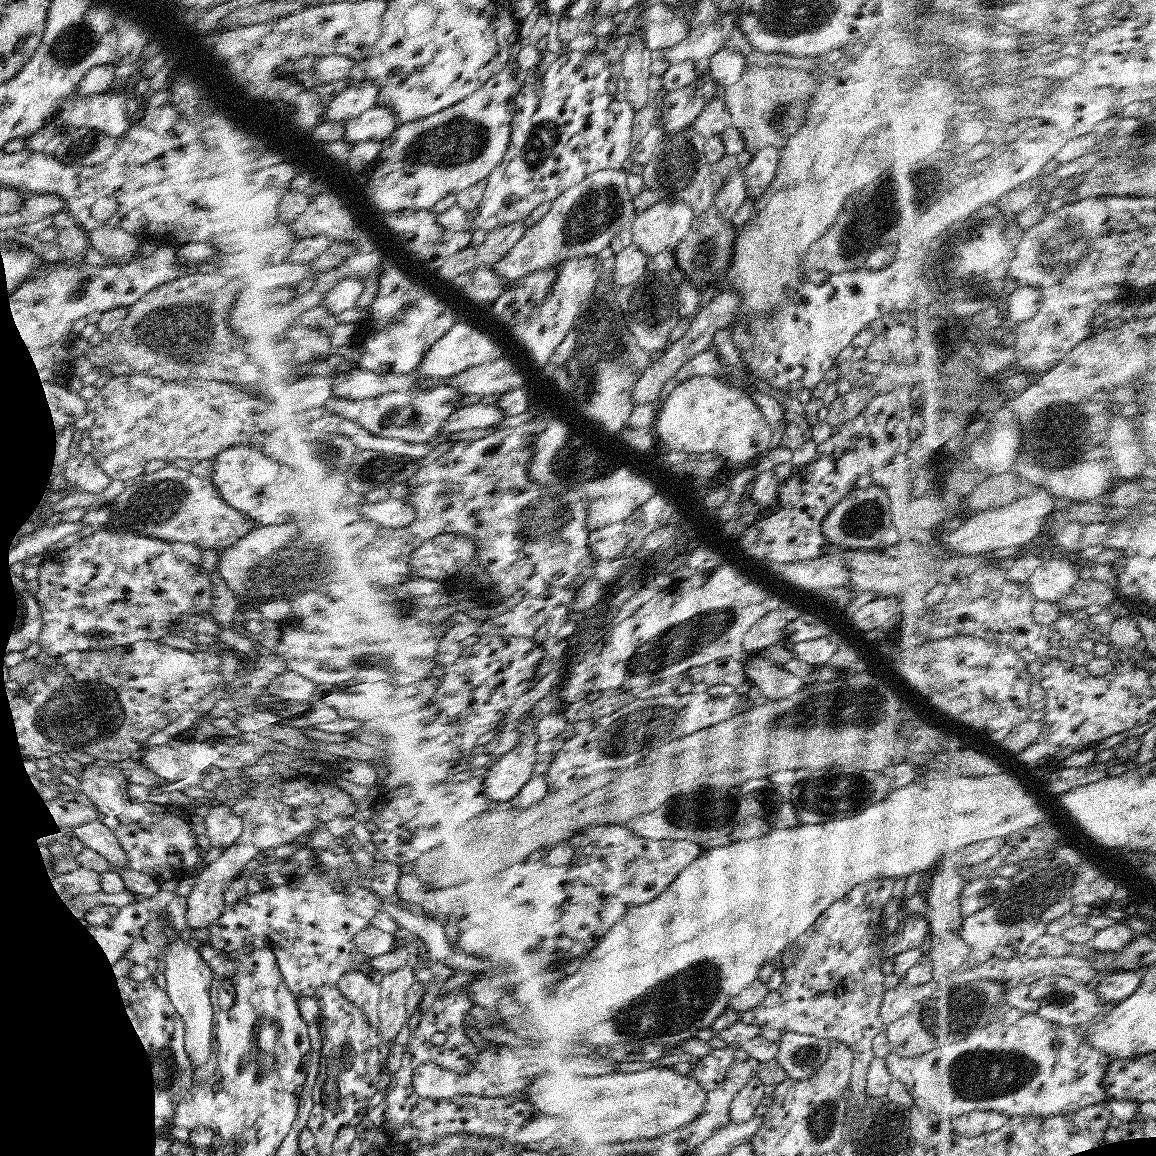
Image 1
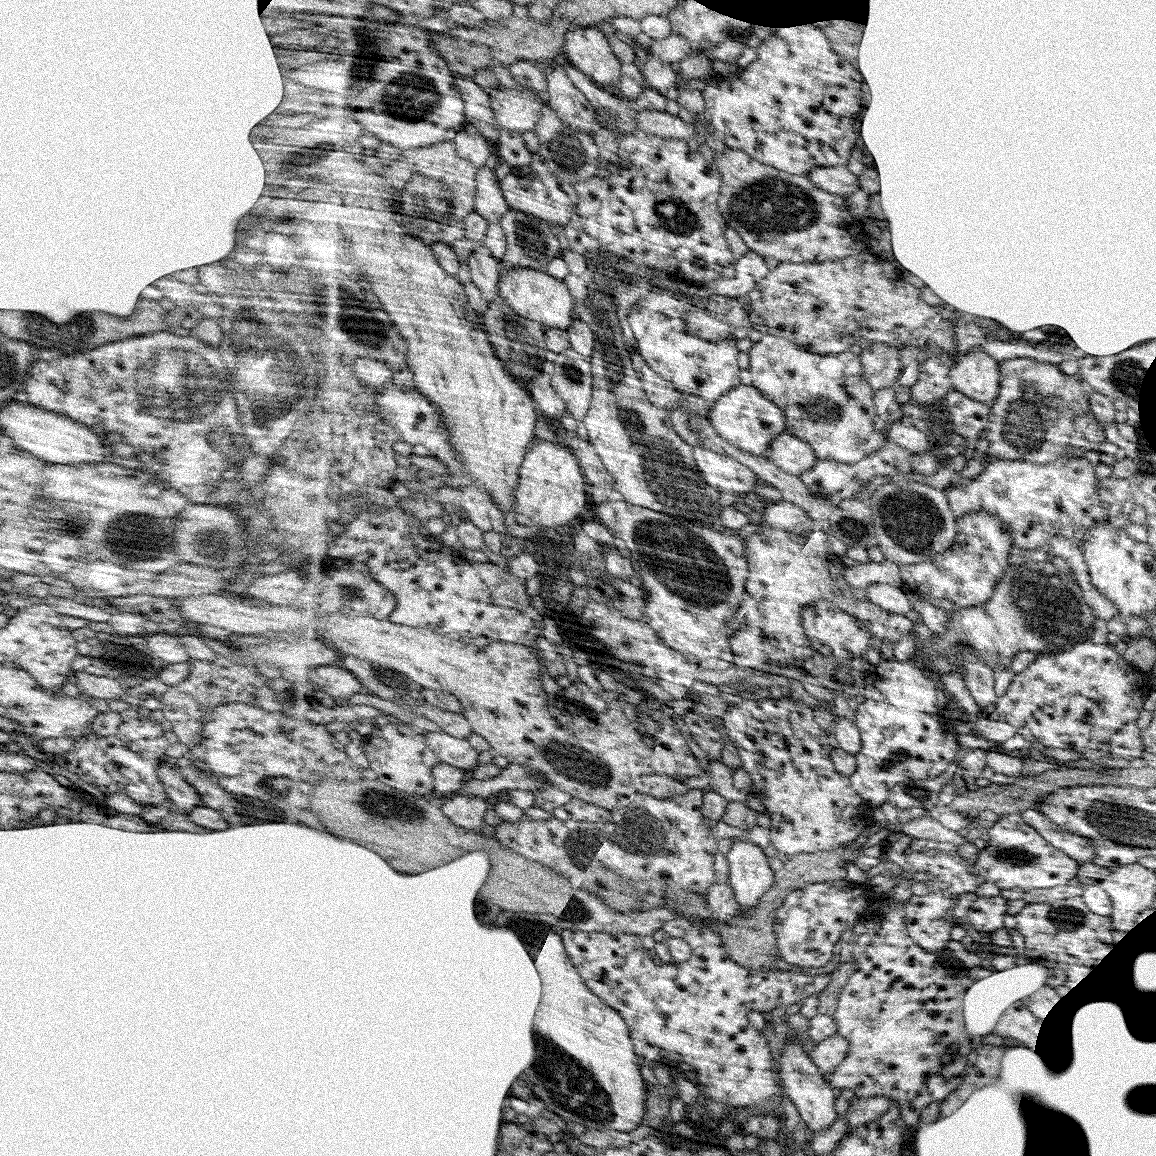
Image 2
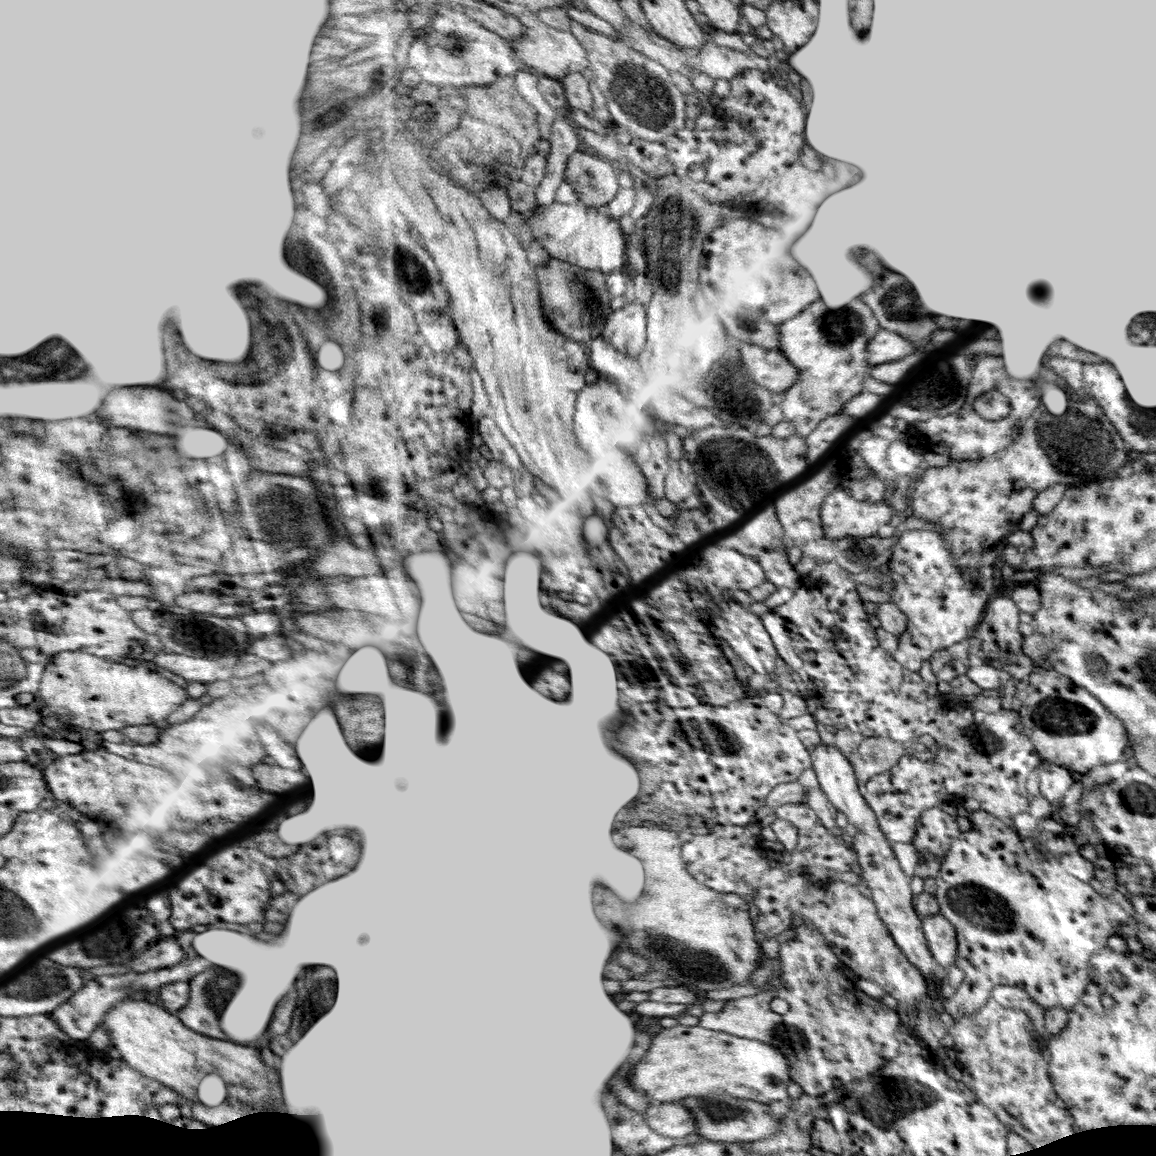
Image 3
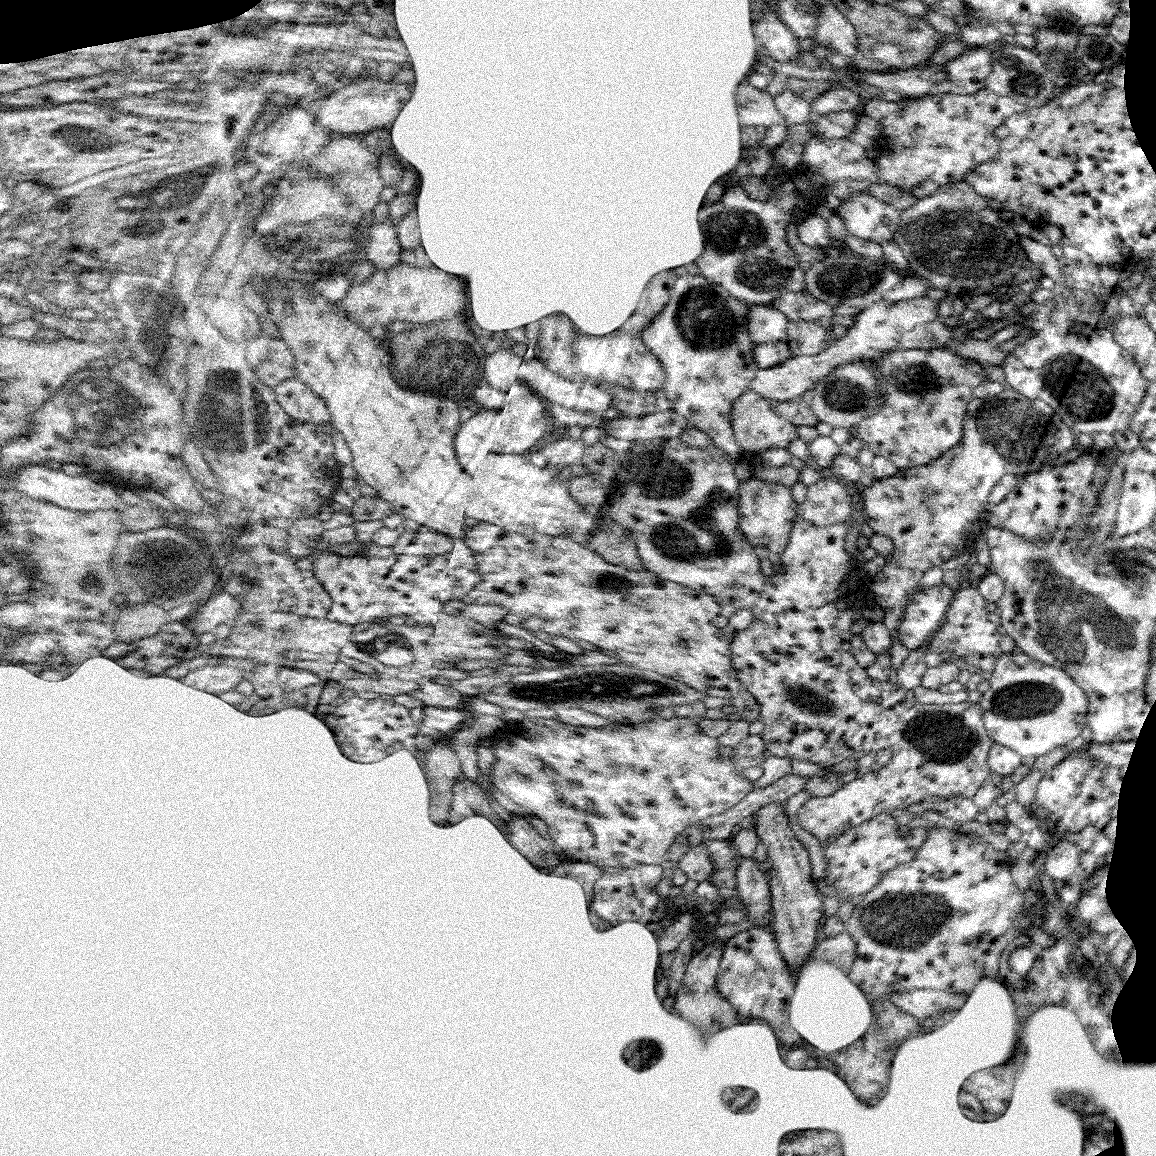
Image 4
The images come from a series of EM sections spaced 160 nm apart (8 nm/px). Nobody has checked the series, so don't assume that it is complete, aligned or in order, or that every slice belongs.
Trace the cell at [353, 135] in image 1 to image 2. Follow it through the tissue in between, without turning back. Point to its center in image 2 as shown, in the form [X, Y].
[841, 182]

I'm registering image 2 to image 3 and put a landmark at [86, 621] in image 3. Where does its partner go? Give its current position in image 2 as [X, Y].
[17, 637]

